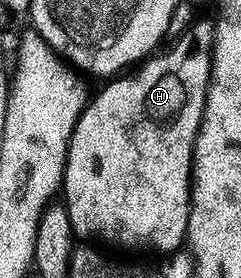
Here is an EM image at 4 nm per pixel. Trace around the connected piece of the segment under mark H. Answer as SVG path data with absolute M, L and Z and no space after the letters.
M194 21L182 38L169 44L173 46L166 45L160 52L144 59L132 72L106 81L109 83L94 98L92 95L88 99L69 141L63 179L63 205L78 239L110 242L125 250L154 250L161 254L157 256L172 255L186 245L193 156L197 133L205 116L209 77L213 75L214 29L212 21Z

